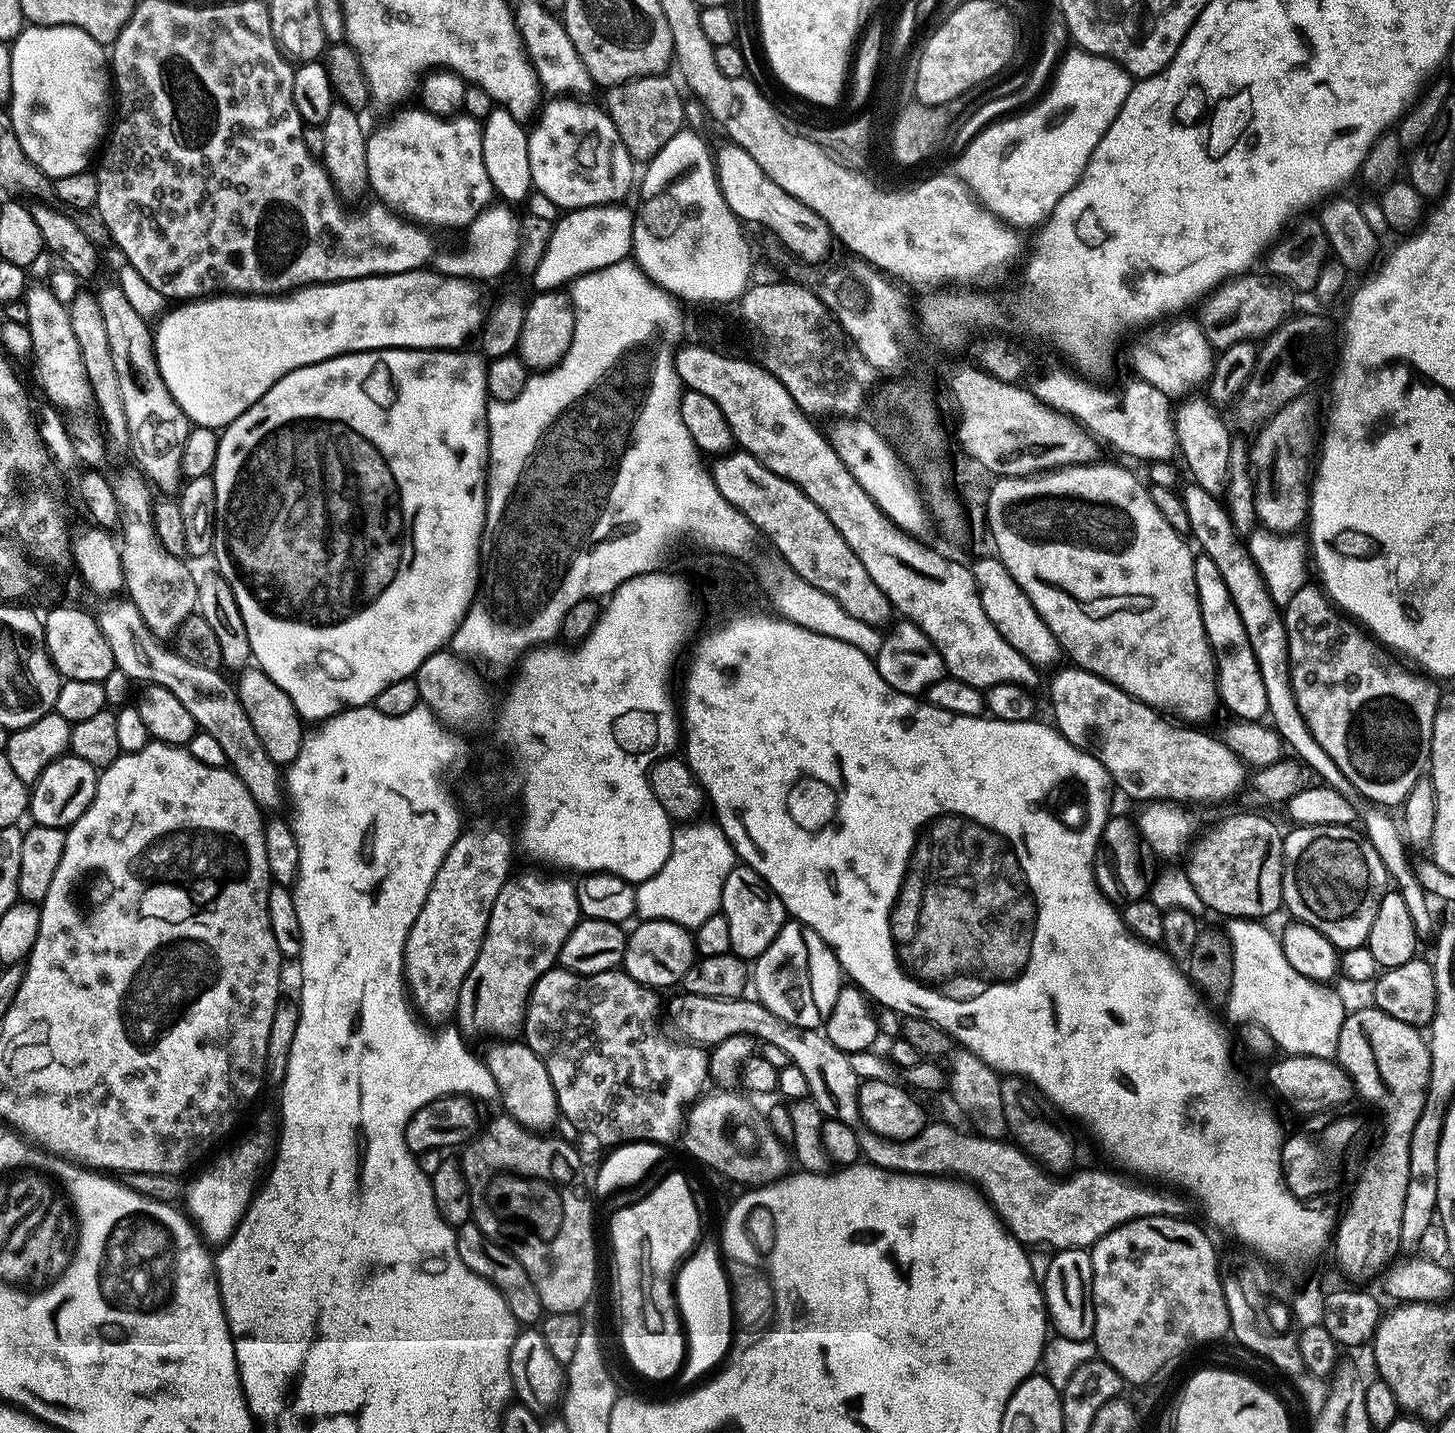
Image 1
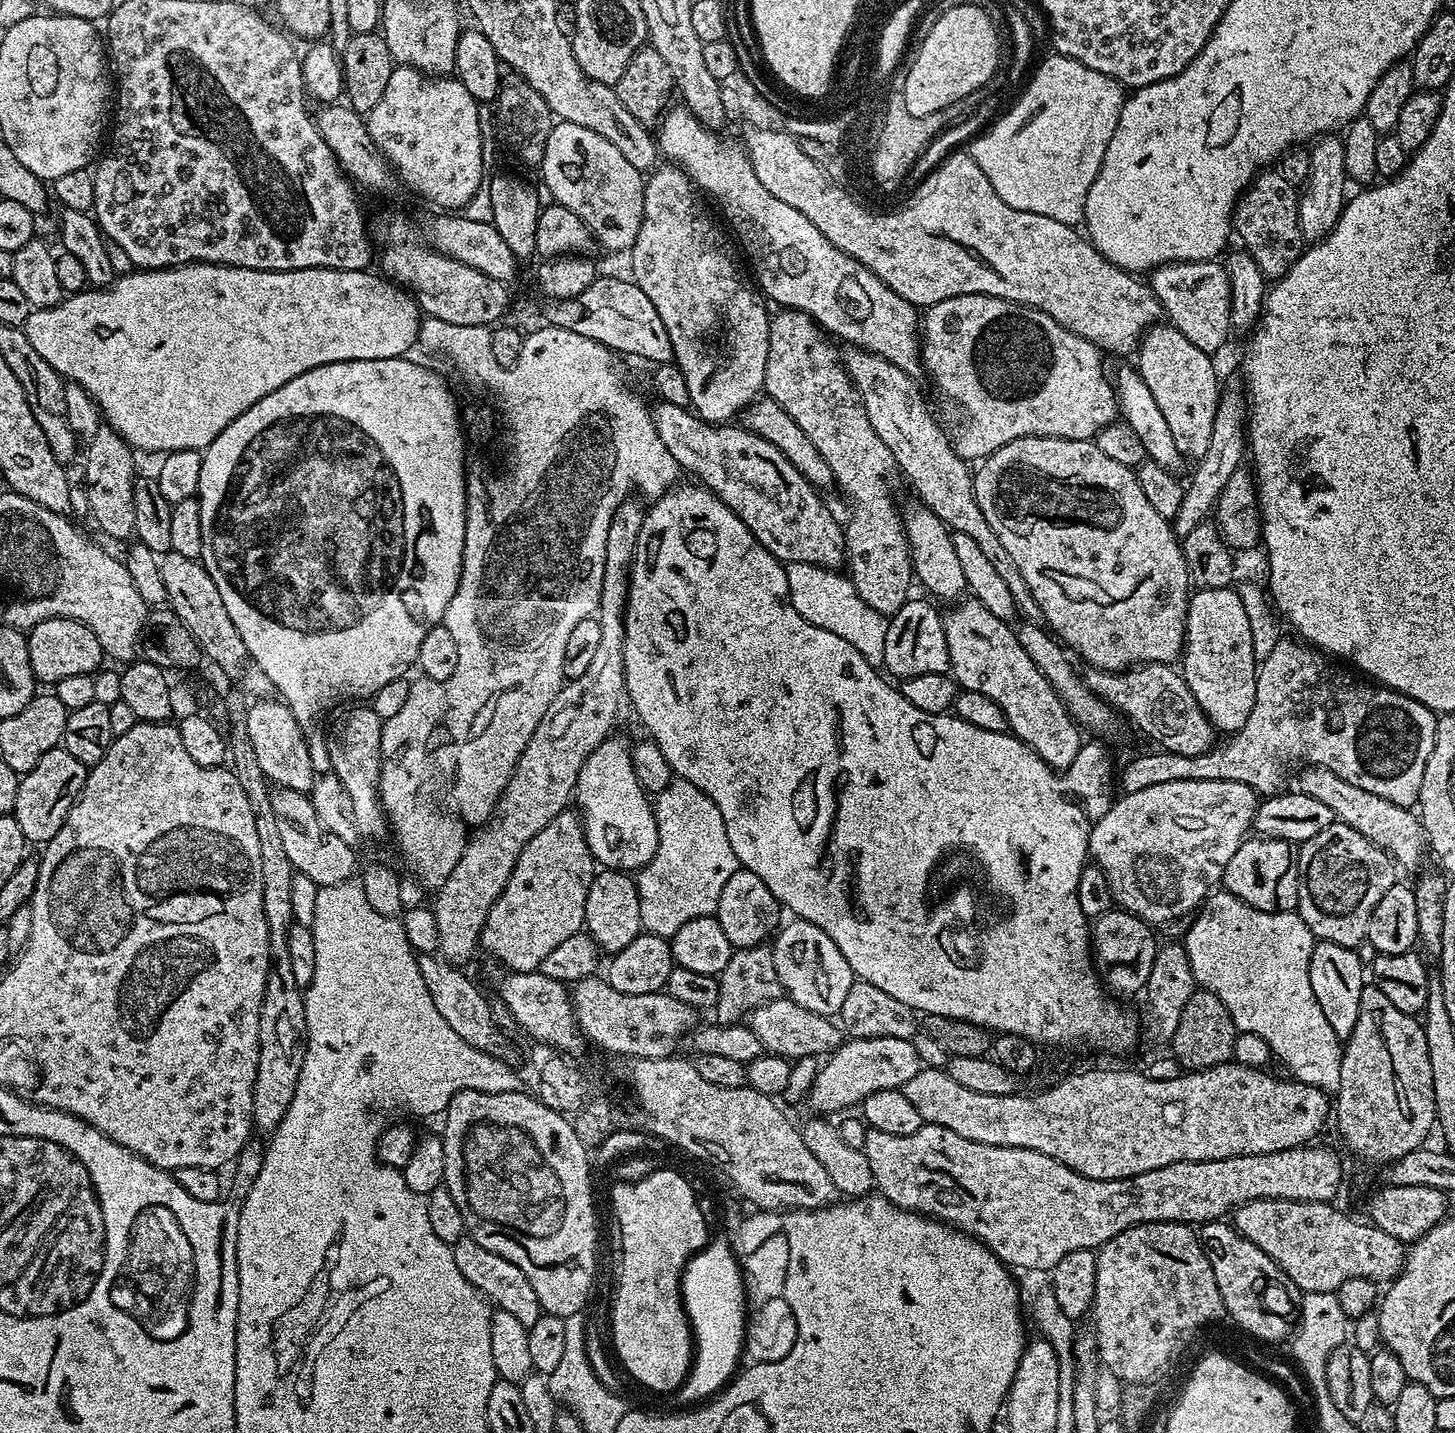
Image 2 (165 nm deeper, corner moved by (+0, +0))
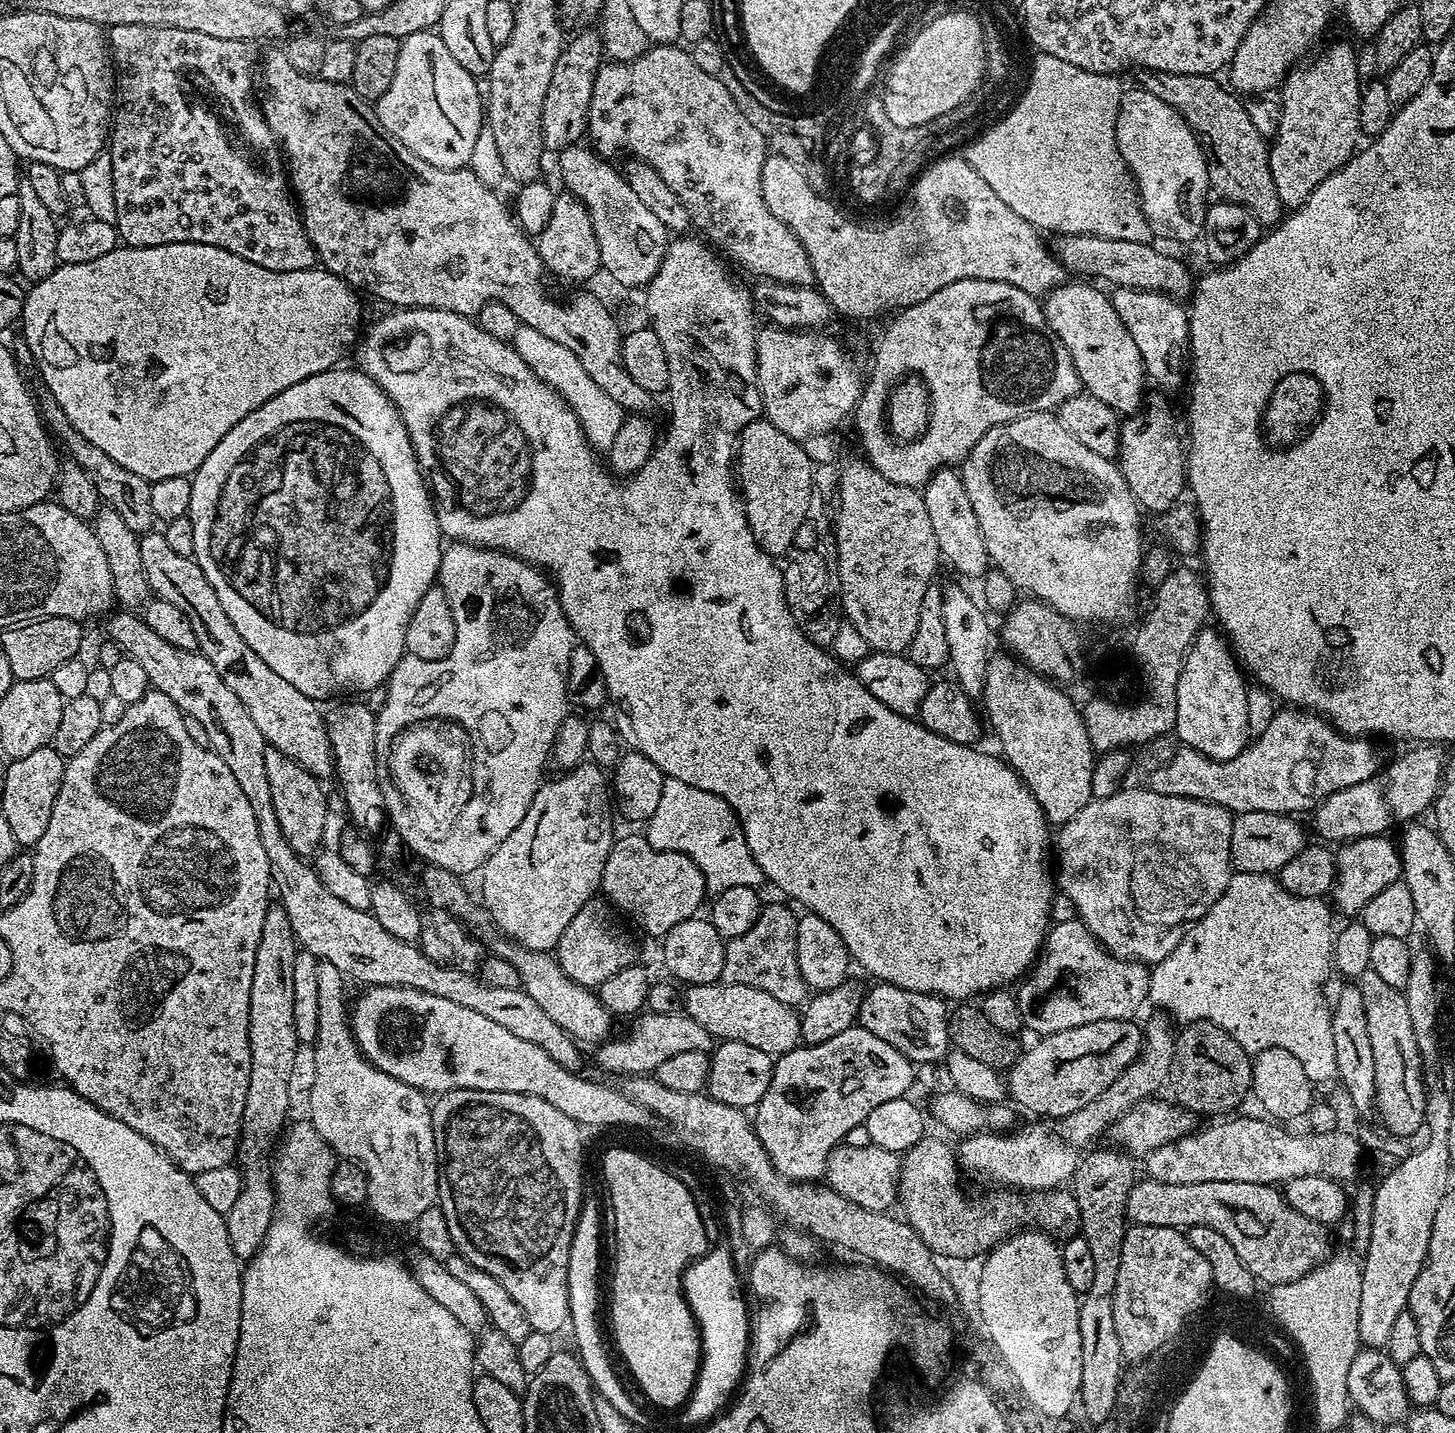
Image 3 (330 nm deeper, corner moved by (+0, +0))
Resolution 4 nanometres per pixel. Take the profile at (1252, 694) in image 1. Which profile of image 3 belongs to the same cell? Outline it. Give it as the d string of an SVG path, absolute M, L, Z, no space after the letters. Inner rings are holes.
M1211 626L1201 628L1200 633L1197 634L1192 645L1189 646L1184 659L1182 674L1178 678L1174 736L1180 739L1179 743L1183 747L1198 750L1212 760L1229 760L1248 747L1250 743L1248 719L1246 718L1246 694L1248 688L1246 683L1244 684L1245 673L1242 671L1233 649L1230 647L1229 641L1215 627L1213 628Z

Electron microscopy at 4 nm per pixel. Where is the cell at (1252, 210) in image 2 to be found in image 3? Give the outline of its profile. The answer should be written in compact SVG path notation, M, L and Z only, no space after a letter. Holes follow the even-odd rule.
M1148 72L1145 77L1142 80L1144 89L1174 106L1196 133L1208 161L1209 189L1213 193L1220 192L1221 201L1250 210L1260 225L1279 224L1286 215L1286 209L1274 187L1274 174L1270 174L1270 144L1265 136L1258 134L1254 122L1250 122L1250 114L1241 97L1227 87L1224 89L1215 75Z

